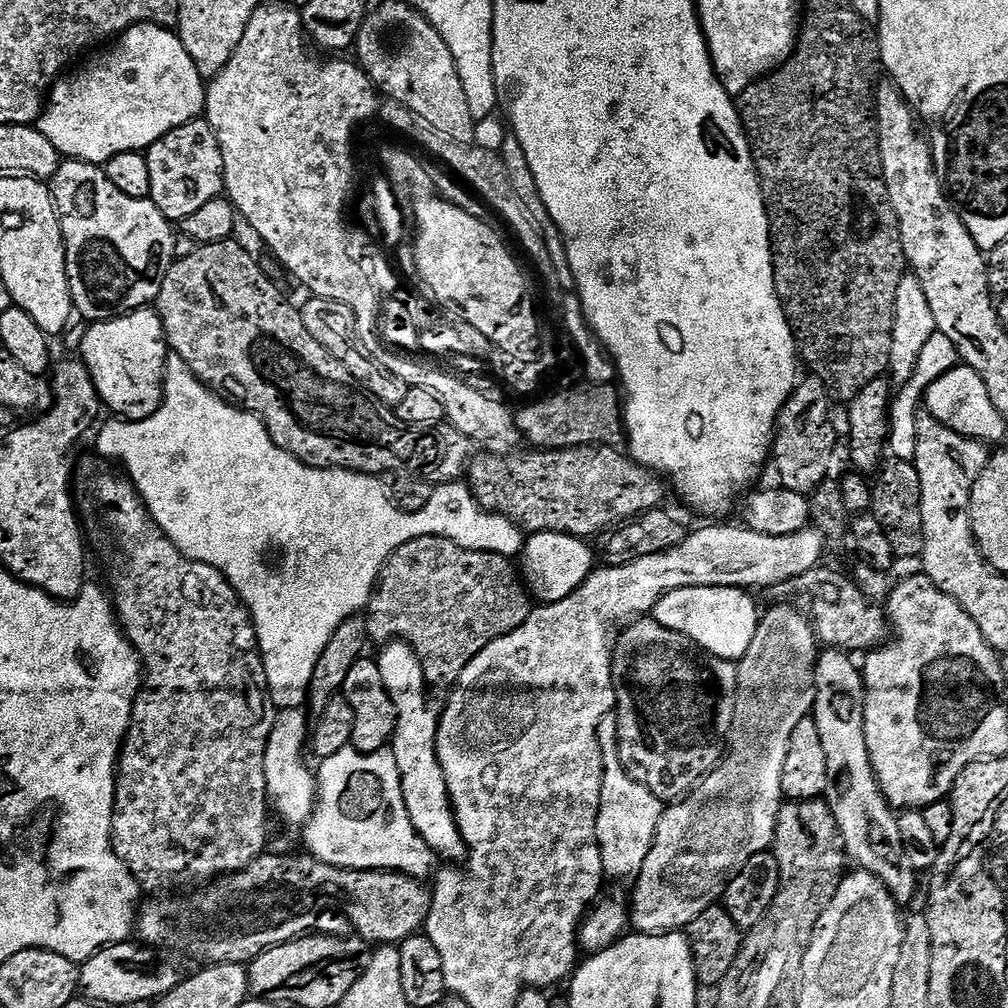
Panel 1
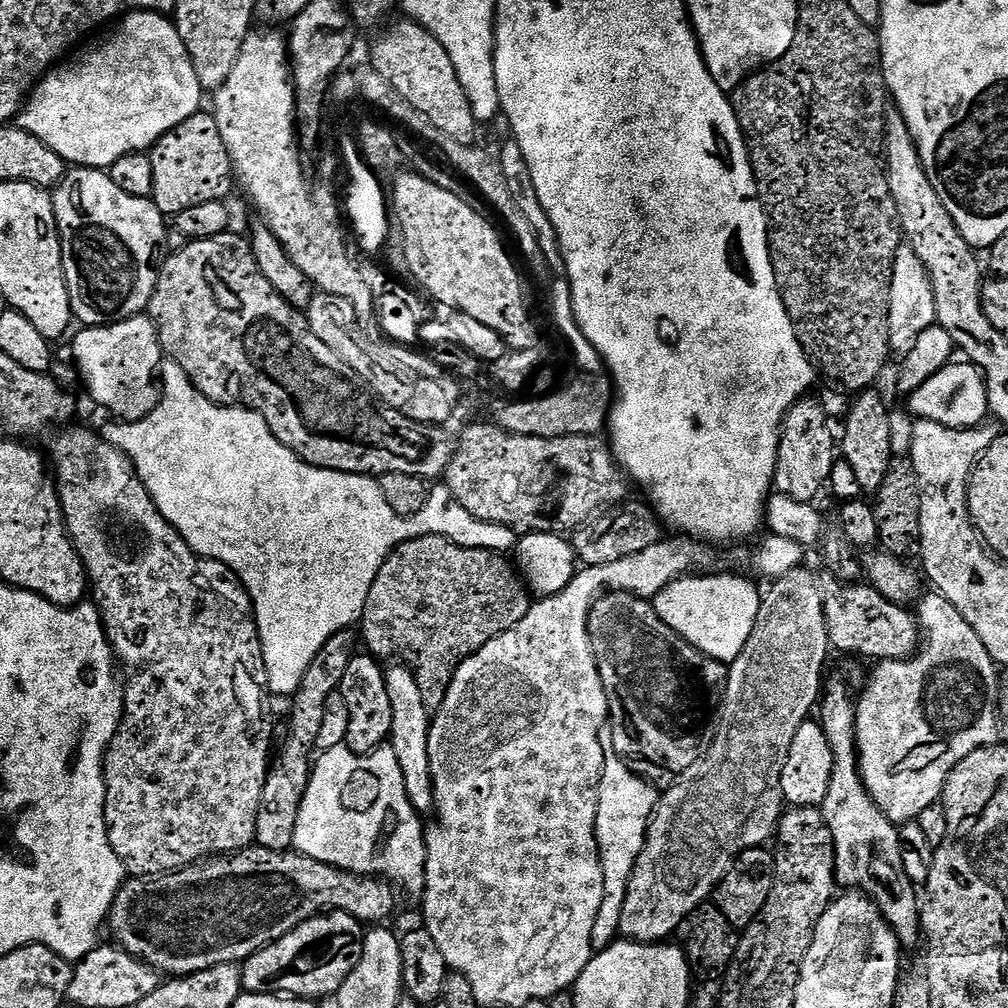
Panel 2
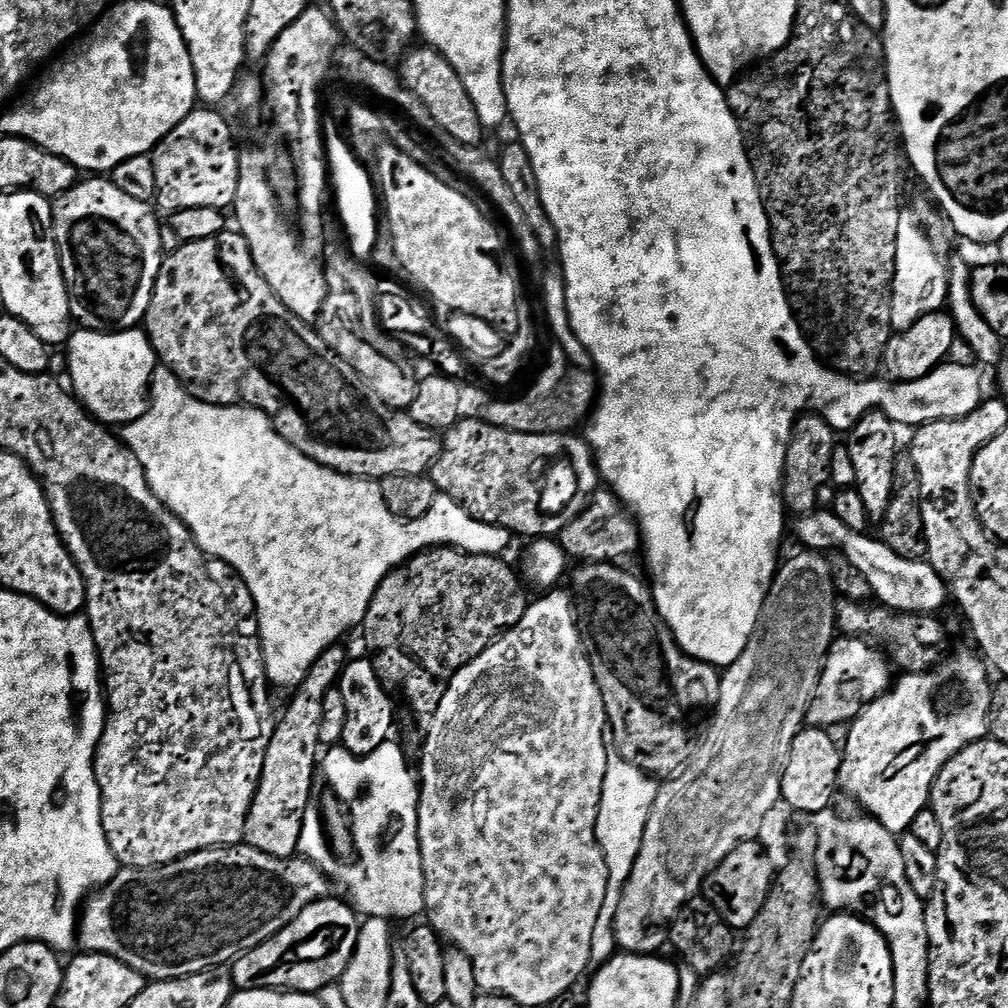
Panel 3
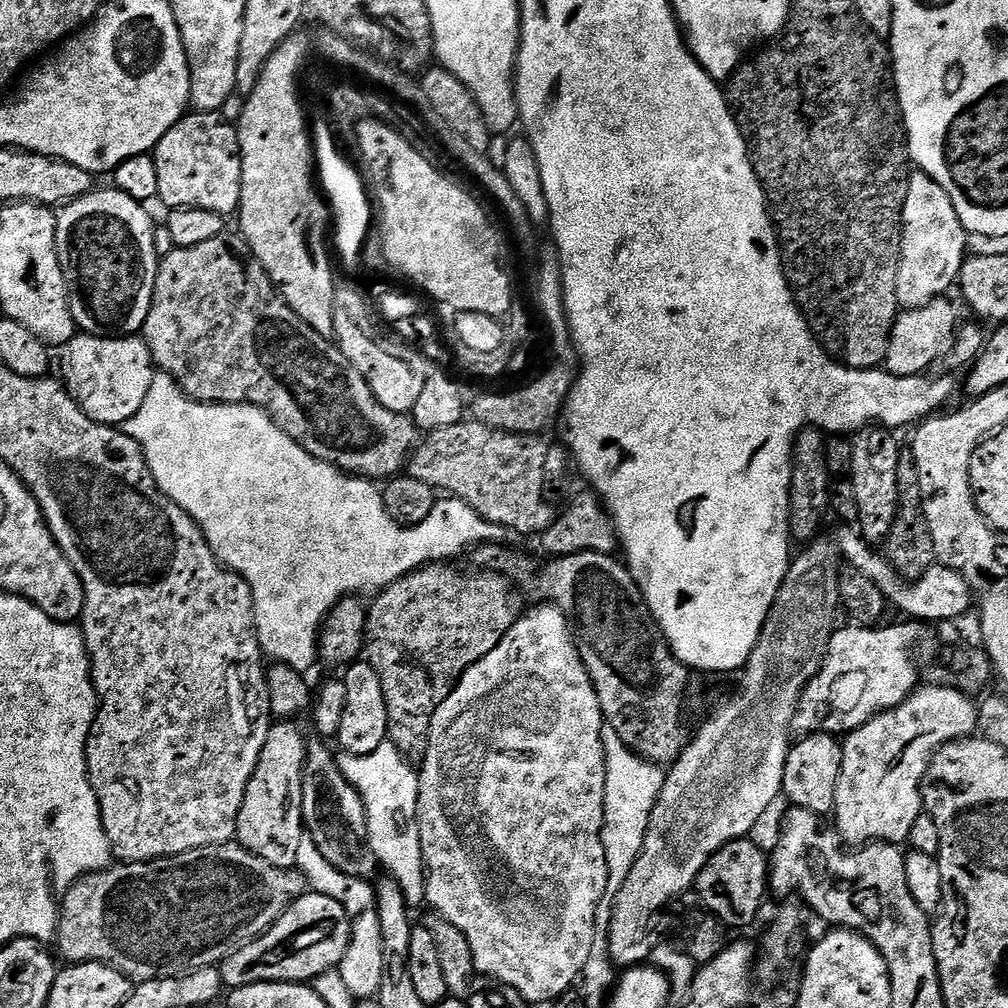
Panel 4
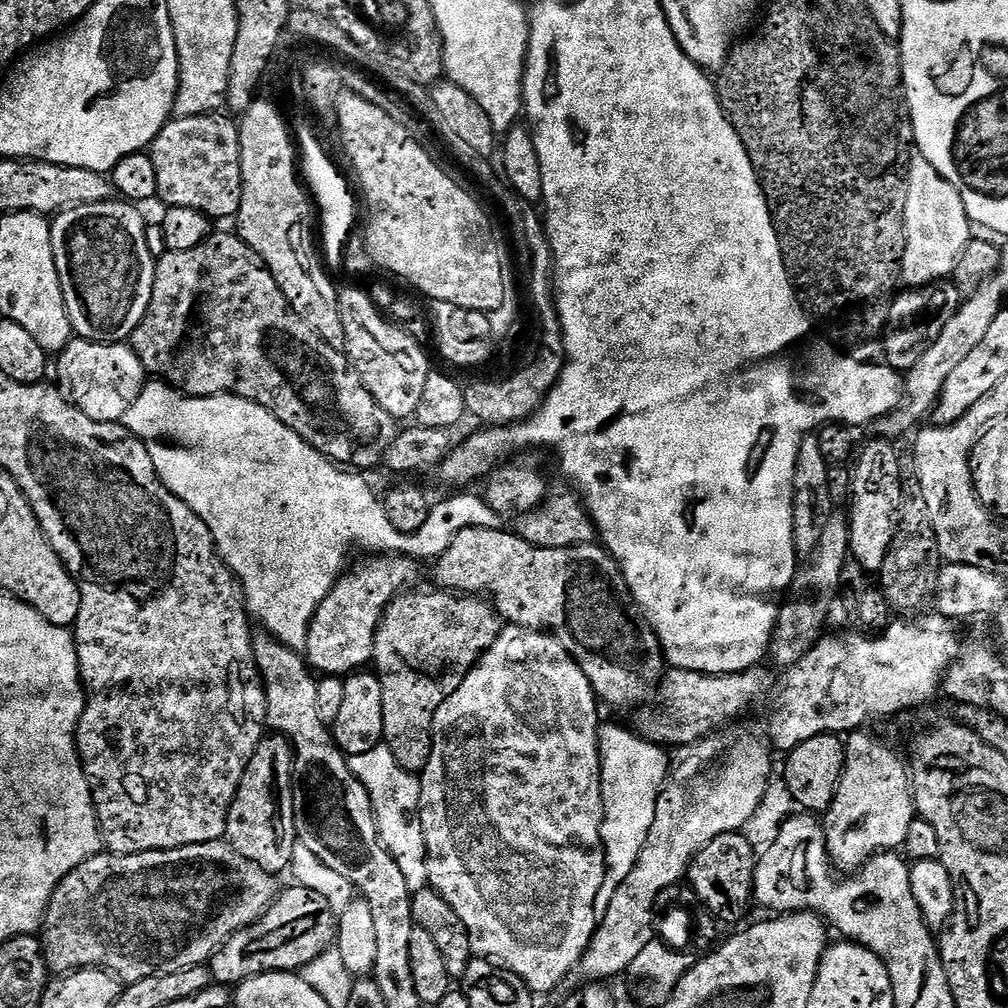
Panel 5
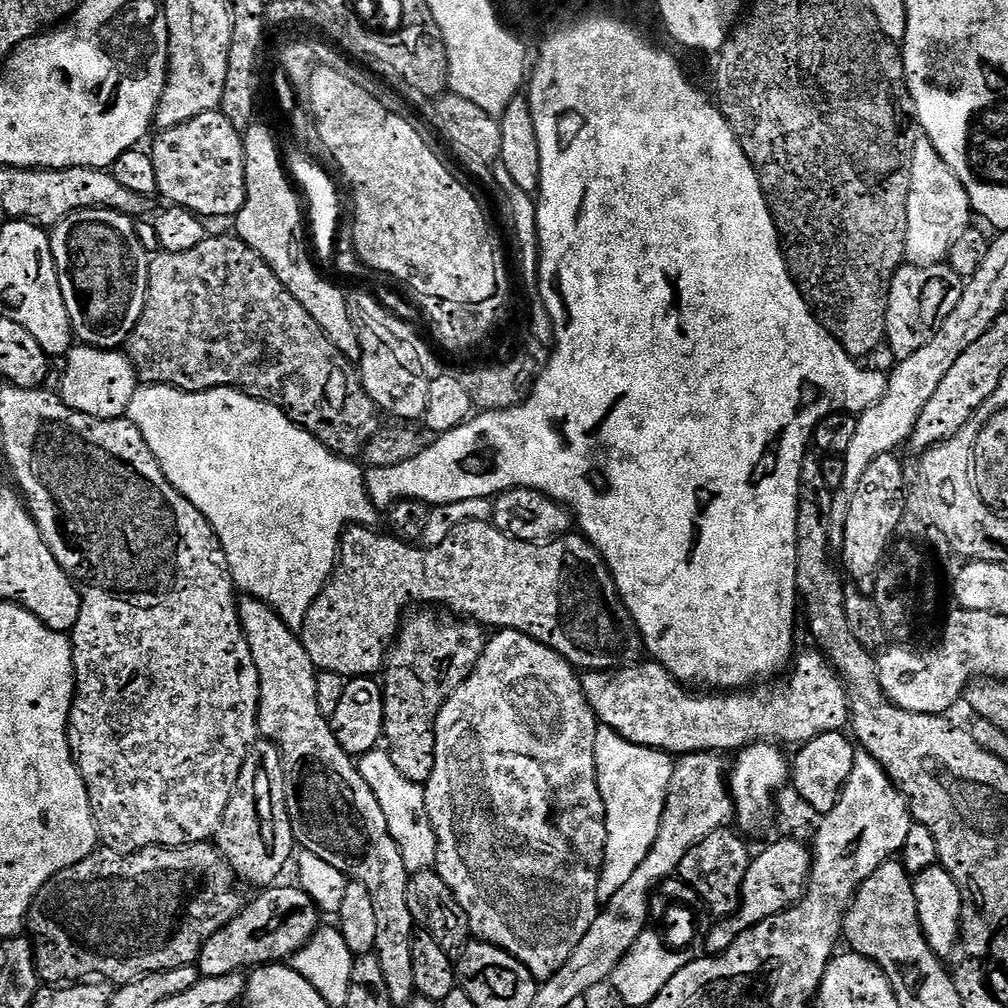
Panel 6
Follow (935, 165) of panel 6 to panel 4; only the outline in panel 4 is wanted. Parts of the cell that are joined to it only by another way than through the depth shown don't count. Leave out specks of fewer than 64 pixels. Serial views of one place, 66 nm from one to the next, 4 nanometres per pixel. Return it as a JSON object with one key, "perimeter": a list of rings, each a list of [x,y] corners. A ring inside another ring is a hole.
{"perimeter":[[[919,170],[913,171],[908,177],[906,202],[904,203],[904,235],[900,237],[900,265],[896,279],[896,303],[901,309],[917,308],[929,304],[931,300],[943,297],[948,287],[957,283],[960,268],[969,251],[969,233],[965,232],[958,214],[954,210],[954,202],[950,202],[950,194]]]}

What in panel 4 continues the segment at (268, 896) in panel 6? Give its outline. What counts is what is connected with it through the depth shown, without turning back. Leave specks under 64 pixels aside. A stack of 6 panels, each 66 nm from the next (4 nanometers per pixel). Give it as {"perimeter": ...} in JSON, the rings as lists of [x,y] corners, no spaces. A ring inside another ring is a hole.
{"perimeter":[[[305,891],[261,936],[240,945],[219,965],[225,989],[266,982],[303,984],[339,969],[346,946],[350,946],[353,917],[334,898],[321,892]]]}

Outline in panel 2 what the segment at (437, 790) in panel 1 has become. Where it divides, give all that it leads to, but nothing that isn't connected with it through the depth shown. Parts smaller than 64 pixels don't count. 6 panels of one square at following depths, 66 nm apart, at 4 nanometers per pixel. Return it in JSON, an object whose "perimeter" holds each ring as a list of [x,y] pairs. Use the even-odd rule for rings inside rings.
{"perimeter":[[[407,666],[388,668],[386,672],[386,690],[390,694],[392,711],[392,734],[390,746],[402,766],[402,782],[406,782],[408,801],[421,814],[433,811],[436,799],[432,789],[430,774],[430,750],[428,749],[428,730],[430,727],[430,710],[424,705],[422,690],[418,690],[416,676]]]}

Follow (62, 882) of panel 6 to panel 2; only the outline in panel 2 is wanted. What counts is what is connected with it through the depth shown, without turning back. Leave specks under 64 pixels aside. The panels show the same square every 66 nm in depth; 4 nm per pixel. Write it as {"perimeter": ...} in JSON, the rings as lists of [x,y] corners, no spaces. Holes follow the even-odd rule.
{"perimeter":[[[253,846],[229,856],[201,860],[199,864],[162,876],[125,879],[112,903],[112,913],[108,915],[106,924],[109,929],[112,927],[112,936],[116,939],[113,941],[125,952],[165,977],[183,978],[219,964],[240,964],[250,959],[259,948],[290,934],[290,930],[311,916],[319,916],[331,909],[332,880],[337,884],[335,911],[350,914],[368,926],[388,922],[391,918],[396,908],[396,896],[391,885],[371,876],[358,876],[355,872],[334,871],[329,864],[302,856],[295,850],[272,852],[268,848]]]}

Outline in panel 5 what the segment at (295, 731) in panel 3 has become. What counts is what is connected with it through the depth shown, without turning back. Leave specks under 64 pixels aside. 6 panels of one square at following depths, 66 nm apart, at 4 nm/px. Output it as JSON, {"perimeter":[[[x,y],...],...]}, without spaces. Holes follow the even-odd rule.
{"perimeter":[[[266,734],[254,750],[254,758],[242,774],[234,802],[228,811],[227,843],[242,858],[248,858],[262,870],[273,874],[287,869],[298,843],[292,789],[292,744],[279,734]]]}

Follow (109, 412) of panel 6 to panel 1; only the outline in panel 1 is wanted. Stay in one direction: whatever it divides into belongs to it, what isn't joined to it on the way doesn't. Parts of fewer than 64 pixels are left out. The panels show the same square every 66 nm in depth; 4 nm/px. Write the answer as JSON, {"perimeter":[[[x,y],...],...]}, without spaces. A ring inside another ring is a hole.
{"perimeter":[[[155,307],[139,308],[112,320],[98,320],[87,327],[79,355],[90,370],[101,405],[129,422],[153,416],[164,401],[164,367],[170,355]]]}

